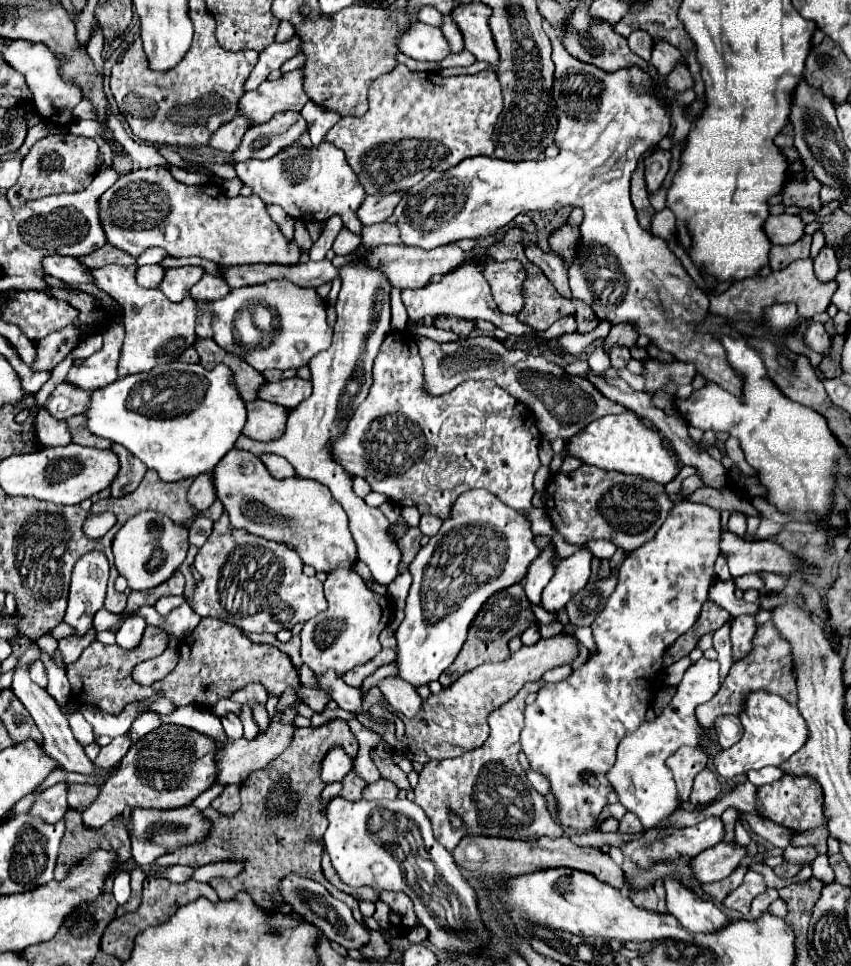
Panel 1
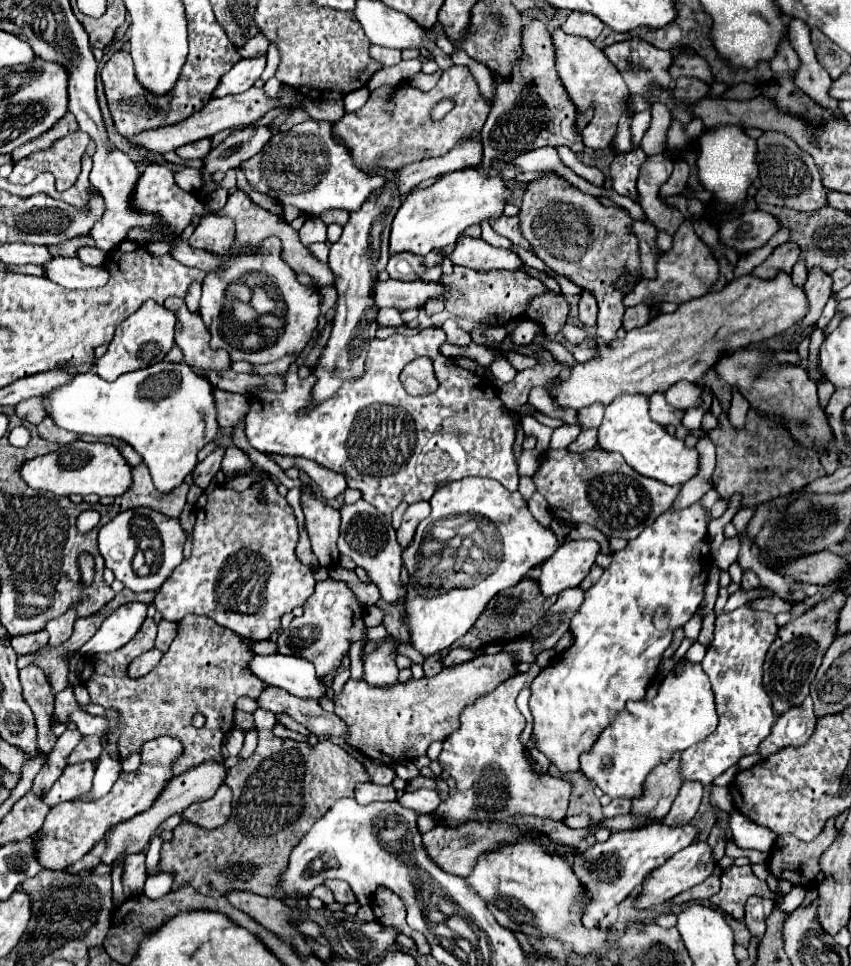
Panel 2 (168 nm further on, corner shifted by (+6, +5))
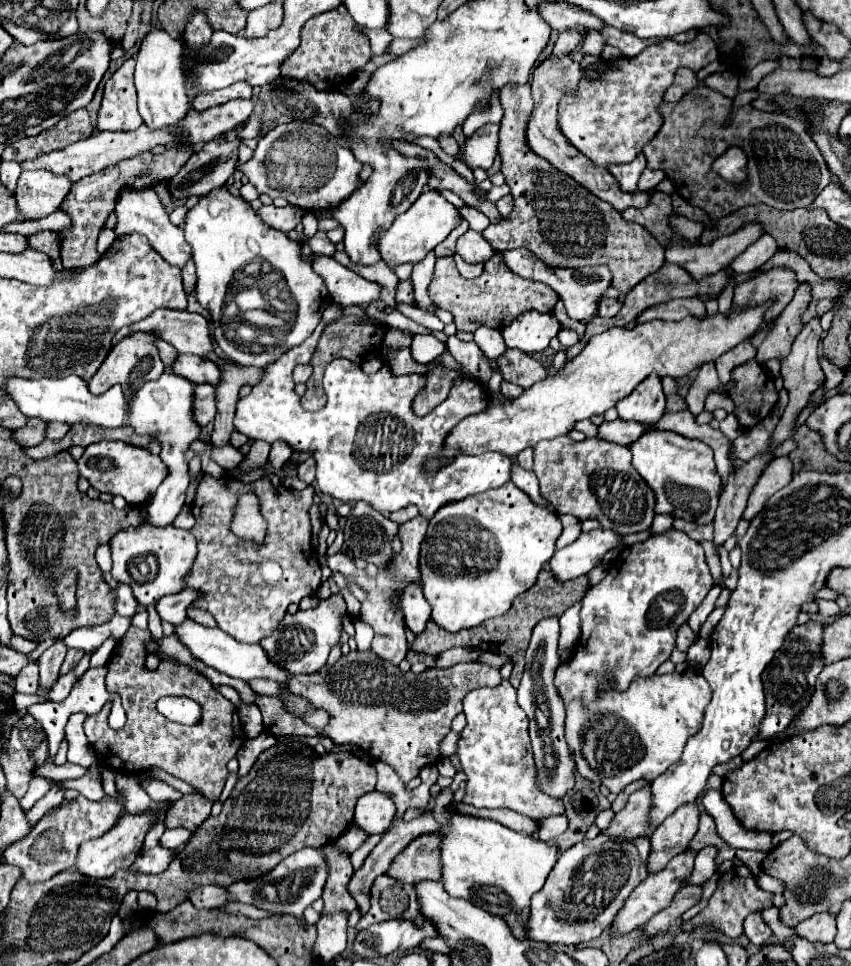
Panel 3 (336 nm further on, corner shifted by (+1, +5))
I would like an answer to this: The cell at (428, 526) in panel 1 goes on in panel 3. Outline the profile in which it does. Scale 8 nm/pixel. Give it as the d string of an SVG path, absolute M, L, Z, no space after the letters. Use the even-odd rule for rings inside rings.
M416 516L408 522L404 522L400 526L400 532L398 532L398 538L402 540L402 552L394 556L392 564L388 570L380 570L376 578L368 578L364 570L358 570L354 566L354 562L344 556L342 552L334 554L334 556L324 556L322 562L332 570L332 572L340 572L344 574L346 578L354 578L358 582L360 588L364 588L367 593L367 598L362 602L362 610L360 610L360 618L364 622L368 622L372 628L374 628L374 640L372 640L372 652L386 660L386 662L392 662L394 666L398 666L404 658L406 658L406 634L404 634L404 616L402 616L402 610L398 601L396 600L396 594L398 593L408 582L414 582L414 580L420 580L420 572L418 572L418 552L420 552L420 542L424 540L424 534L426 534L426 528L428 528L428 520L424 516Z

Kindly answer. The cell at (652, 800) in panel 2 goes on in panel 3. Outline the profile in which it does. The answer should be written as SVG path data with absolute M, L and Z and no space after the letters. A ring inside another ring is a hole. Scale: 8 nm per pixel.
M650 784L636 790L622 812L618 812L604 834L634 838L650 832L650 808L652 808L652 790Z

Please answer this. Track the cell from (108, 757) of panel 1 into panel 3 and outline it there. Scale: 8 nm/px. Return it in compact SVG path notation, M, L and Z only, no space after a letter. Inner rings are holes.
M54 784L52 790L28 810L28 820L30 820L30 824L36 824L46 812L54 810L56 806L60 806L60 804L64 802L64 792L66 792L66 788L62 788L60 784Z

